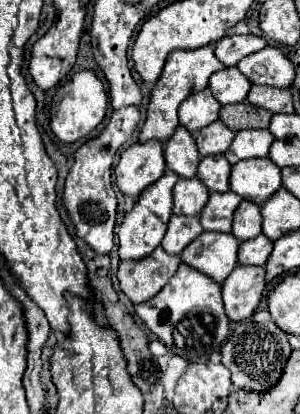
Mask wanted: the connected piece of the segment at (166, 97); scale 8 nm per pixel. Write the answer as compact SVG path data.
M203 46L197 50L175 50L167 56L163 74L159 76L153 92L151 92L151 102L147 108L147 120L143 124L143 130L139 134L139 142L147 142L147 140L159 140L165 142L173 136L175 128L179 126L179 118L177 118L177 108L179 104L191 96L191 92L201 92L207 88L207 82L211 78L211 74L215 74L217 70L225 68L213 54L213 46Z

